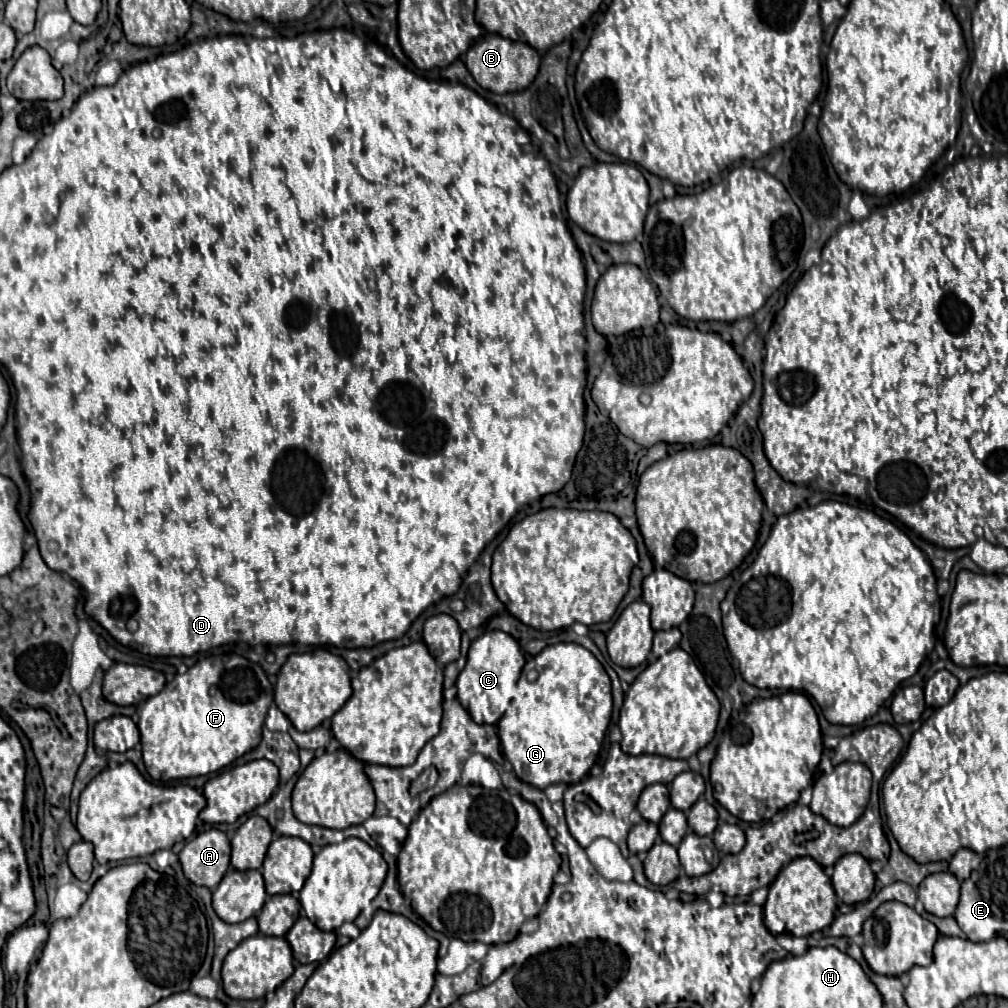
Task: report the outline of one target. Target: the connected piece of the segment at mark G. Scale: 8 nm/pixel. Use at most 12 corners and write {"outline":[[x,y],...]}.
{"outline":[[580,644],[526,662],[498,722],[504,756],[540,790],[580,782],[612,714]]}

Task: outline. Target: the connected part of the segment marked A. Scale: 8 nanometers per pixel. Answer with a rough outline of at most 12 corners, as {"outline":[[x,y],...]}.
{"outline":[[212,828],[178,856],[188,880],[214,890],[230,868],[228,836]]}

